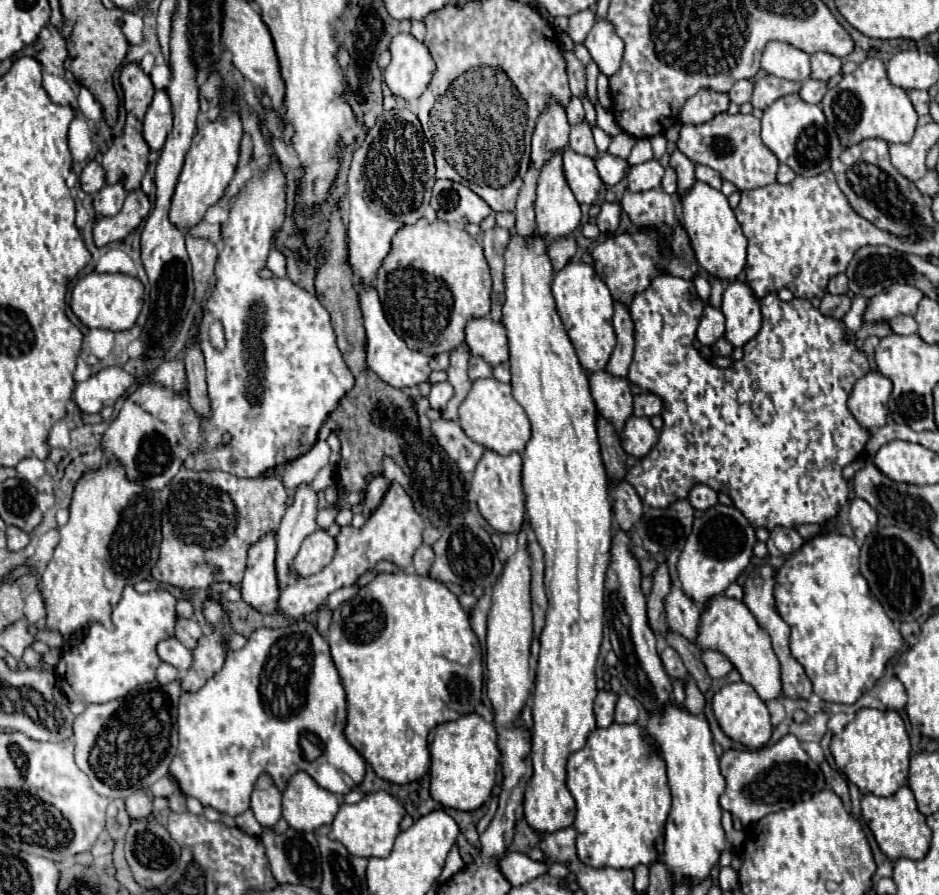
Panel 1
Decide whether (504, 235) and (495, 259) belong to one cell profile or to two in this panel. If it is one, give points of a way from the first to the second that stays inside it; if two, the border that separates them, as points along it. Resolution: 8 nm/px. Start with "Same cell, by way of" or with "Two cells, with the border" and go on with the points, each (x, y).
Same cell, by way of (497, 246)

